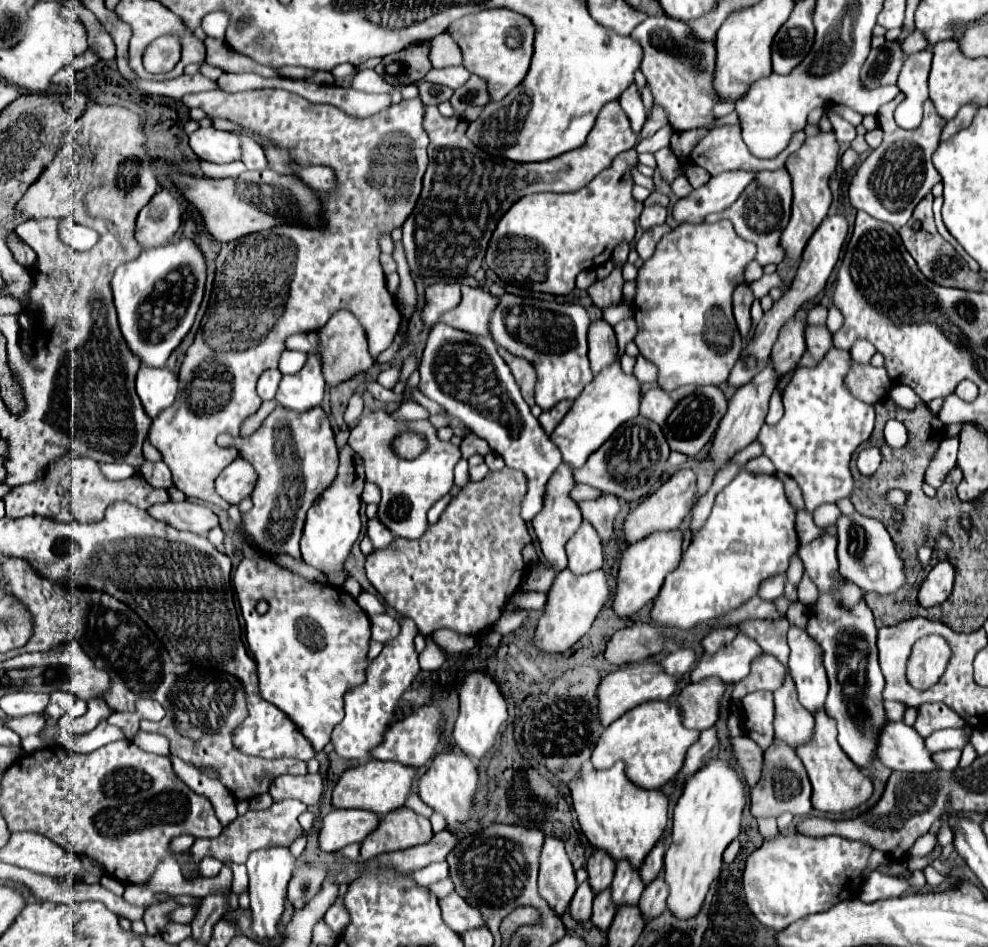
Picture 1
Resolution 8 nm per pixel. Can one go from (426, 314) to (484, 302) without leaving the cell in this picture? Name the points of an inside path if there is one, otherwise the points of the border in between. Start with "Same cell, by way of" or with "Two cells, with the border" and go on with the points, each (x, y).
Two cells, with the border (440, 322), (442, 316), (446, 314), (447, 311), (455, 309), (455, 307), (458, 307), (459, 303), (461, 303), (462, 285)

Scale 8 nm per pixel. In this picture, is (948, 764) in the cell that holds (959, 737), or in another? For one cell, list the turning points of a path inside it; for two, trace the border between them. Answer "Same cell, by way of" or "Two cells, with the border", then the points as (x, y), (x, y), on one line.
Two cells, with the border (934, 754), (941, 751), (962, 750)

